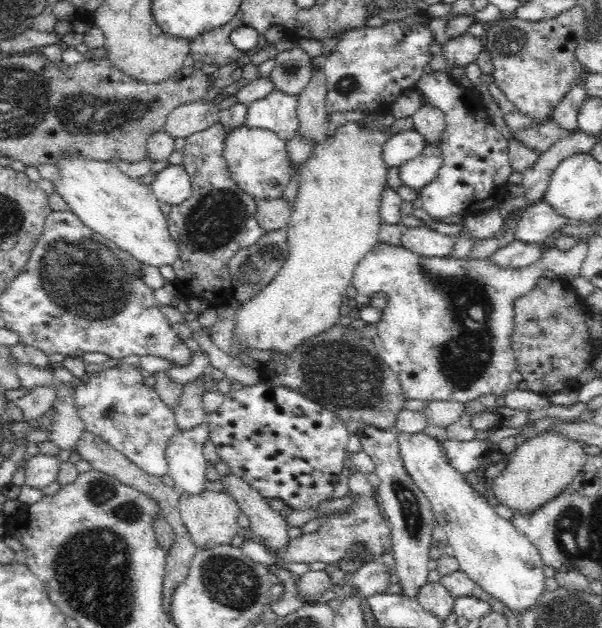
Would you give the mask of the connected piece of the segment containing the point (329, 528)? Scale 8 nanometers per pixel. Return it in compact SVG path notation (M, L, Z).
M359 471L348 475L348 485L350 493L360 495L358 501L348 507L348 513L338 514L335 517L321 520L319 529L316 532L302 532L295 538L289 538L286 547L280 549L280 551L271 551L271 549L267 549L263 545L265 551L275 557L276 565L279 562L283 562L284 564L303 563L308 565L313 561L333 564L344 558L346 552L351 550L354 545L360 545L360 547L368 549L376 559L379 559L382 553L391 551L390 524L384 519L374 488L366 480L364 473L360 473Z

